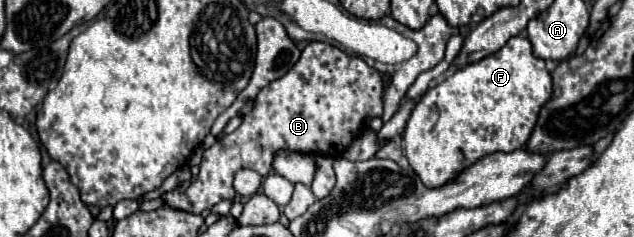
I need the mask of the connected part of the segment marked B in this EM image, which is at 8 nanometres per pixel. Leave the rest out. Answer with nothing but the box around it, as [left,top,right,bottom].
[163,41,383,213]

